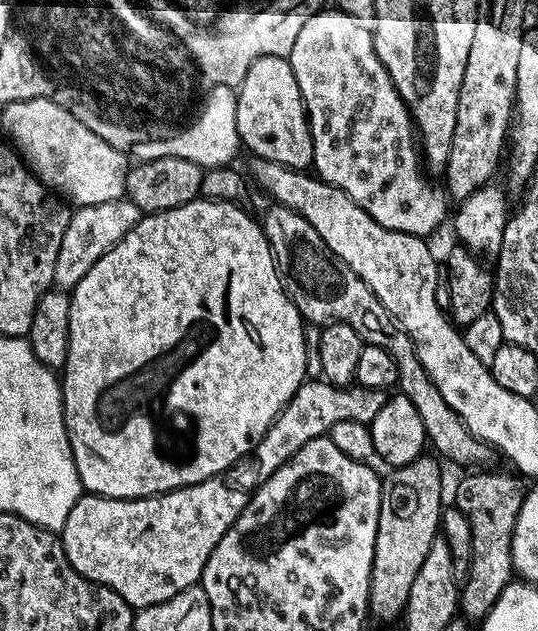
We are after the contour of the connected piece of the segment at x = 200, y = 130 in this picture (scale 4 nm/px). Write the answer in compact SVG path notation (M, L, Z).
M215 86L206 95L201 105L198 118L193 126L176 134L176 138L157 140L156 142L144 142L136 144L132 149L135 161L155 160L156 158L188 158L188 162L196 162L202 169L221 168L229 165L230 160L237 152L240 152L240 141L236 130L236 102L238 93L228 86Z

